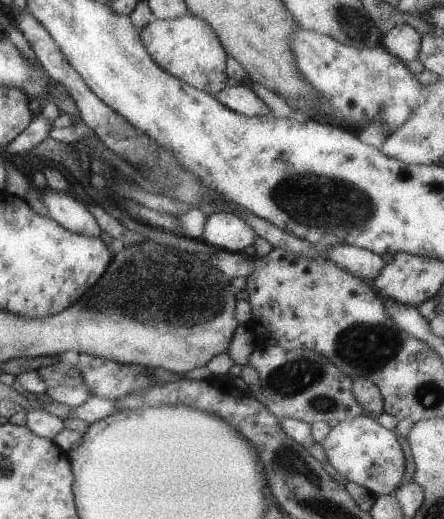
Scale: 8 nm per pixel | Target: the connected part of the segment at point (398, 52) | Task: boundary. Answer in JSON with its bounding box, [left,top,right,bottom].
[381,24,421,64]

